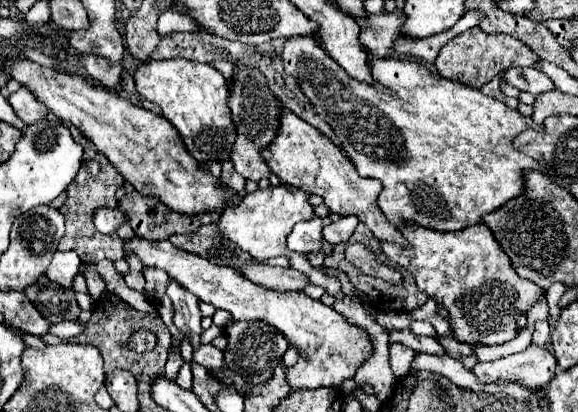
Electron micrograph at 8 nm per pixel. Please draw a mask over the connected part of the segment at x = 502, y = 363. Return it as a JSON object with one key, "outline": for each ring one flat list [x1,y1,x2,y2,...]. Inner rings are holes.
{"outline":[[531,342,529,348,519,354,477,364,473,368,473,374,485,384,505,380,519,382,527,388,543,388,555,376,555,370,555,356,545,346,537,346,535,342]]}

